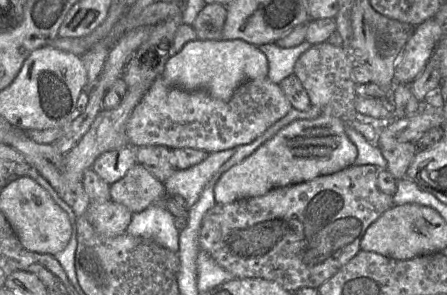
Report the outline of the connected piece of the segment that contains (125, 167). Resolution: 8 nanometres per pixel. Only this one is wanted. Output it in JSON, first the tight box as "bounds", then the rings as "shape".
{"bounds":[91,146,137,185],"shape":[[[128,146],[102,153],[94,161],[91,169],[107,184],[111,185],[125,176],[137,163],[135,150]]]}

